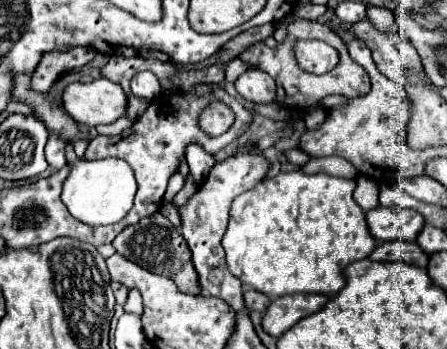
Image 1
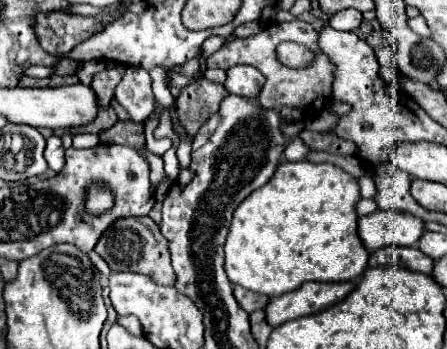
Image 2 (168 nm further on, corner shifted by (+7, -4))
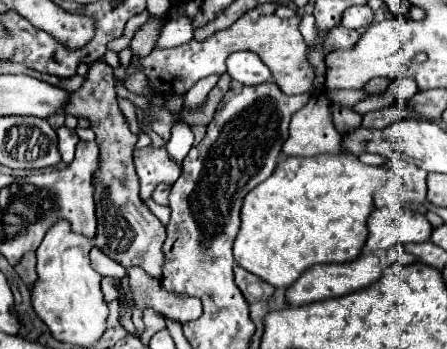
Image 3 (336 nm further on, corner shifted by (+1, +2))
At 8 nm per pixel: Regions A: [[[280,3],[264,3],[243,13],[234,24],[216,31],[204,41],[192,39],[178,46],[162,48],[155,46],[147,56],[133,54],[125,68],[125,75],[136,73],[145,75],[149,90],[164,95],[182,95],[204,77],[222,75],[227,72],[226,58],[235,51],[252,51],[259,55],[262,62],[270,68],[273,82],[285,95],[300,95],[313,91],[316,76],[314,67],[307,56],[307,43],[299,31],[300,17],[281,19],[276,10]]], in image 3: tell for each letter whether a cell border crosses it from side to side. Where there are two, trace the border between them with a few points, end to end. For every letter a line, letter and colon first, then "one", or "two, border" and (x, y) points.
A: one

